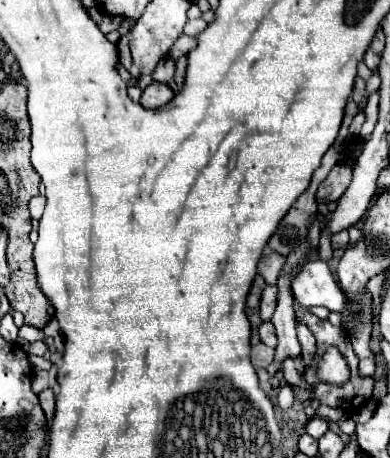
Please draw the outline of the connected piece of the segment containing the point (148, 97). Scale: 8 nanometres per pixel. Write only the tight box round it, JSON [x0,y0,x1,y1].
[141,83,173,109]

